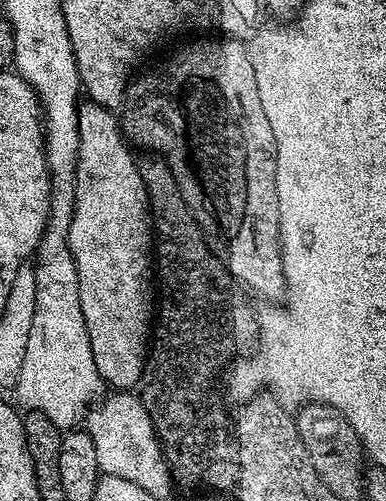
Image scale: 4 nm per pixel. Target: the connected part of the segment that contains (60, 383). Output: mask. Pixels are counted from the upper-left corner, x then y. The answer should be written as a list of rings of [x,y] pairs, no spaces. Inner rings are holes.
[[[66,339],[66,343],[58,343],[58,347],[46,347],[46,343],[42,343],[42,347],[28,345],[16,388],[17,402],[26,411],[44,413],[44,417],[60,429],[74,427],[77,423],[79,426],[85,420],[95,402],[94,394],[103,384],[88,339]],[[66,343],[70,343],[70,347],[66,347]]]

